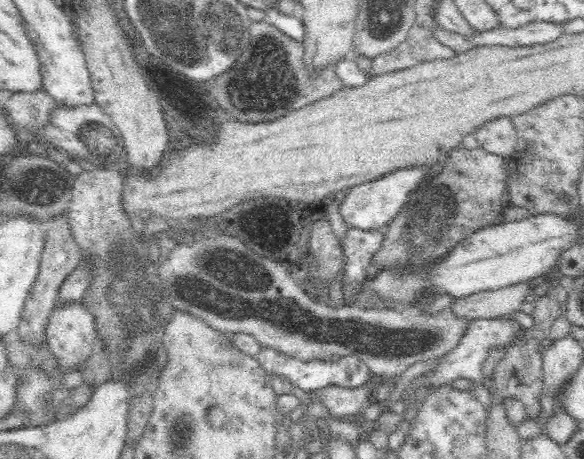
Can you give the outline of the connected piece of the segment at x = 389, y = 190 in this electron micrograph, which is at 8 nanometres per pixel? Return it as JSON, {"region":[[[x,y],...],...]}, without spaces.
{"region":[[[407,167],[397,169],[381,178],[365,182],[347,189],[345,197],[339,206],[341,216],[349,228],[356,227],[363,231],[375,229],[383,230],[395,219],[399,211],[408,202],[413,189],[424,179],[429,177],[429,167]]]}

